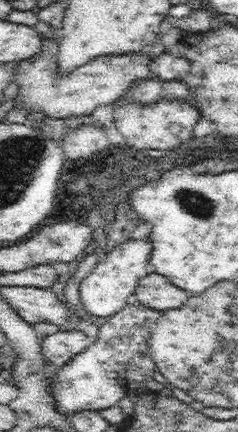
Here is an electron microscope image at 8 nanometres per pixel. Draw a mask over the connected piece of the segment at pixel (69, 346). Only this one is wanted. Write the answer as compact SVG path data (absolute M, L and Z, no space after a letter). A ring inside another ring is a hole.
M61 330L42 340L41 352L47 362L61 368L69 363L75 354L86 350L90 343L91 340L80 330Z

